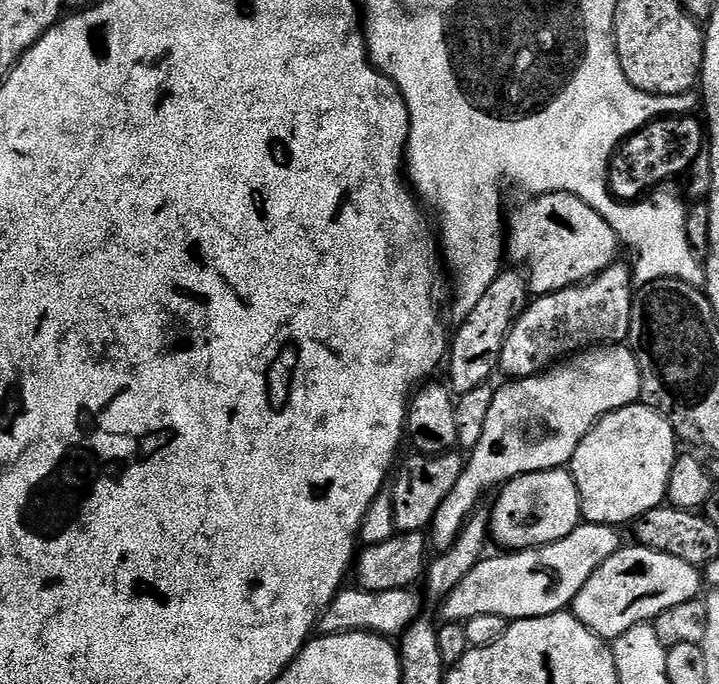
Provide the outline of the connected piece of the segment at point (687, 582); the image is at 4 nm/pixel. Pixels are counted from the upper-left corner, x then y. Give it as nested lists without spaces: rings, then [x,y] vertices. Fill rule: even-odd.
[[[621,547],[619,552],[606,558],[606,562],[590,574],[586,586],[578,590],[570,605],[576,619],[609,642],[634,626],[655,621],[662,610],[670,610],[670,606],[678,606],[678,602],[690,602],[701,595],[702,572],[697,565],[674,558],[668,552],[631,547]]]

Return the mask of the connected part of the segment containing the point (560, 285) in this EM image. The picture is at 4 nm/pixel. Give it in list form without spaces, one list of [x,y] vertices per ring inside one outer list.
[[[548,192],[544,196],[528,198],[513,214],[512,224],[510,220],[506,228],[507,259],[526,269],[528,290],[533,297],[573,288],[591,280],[617,263],[616,244],[618,237],[610,222],[582,202],[582,198],[565,192]]]

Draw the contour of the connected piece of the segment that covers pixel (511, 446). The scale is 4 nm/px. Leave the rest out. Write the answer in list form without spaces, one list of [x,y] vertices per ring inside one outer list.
[[[605,344],[575,353],[563,362],[556,362],[537,376],[526,376],[504,382],[501,388],[494,391],[494,402],[490,402],[490,414],[486,414],[486,426],[482,436],[478,438],[478,446],[467,453],[464,469],[458,478],[458,486],[446,494],[446,502],[438,506],[438,514],[433,518],[430,528],[430,540],[437,549],[449,548],[460,527],[477,507],[480,495],[487,488],[499,489],[509,480],[525,476],[531,472],[551,472],[571,465],[574,450],[582,442],[582,438],[600,421],[601,416],[610,414],[627,404],[637,403],[640,395],[640,367],[631,348],[624,344]]]

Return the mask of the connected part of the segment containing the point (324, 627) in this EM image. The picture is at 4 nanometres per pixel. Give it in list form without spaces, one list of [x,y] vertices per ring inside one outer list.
[[[345,587],[337,592],[330,602],[330,606],[325,608],[319,621],[318,628],[325,636],[338,636],[341,632],[374,632],[389,638],[399,637],[414,621],[421,619],[420,600],[415,596],[415,591],[399,588],[398,590],[382,590],[381,592],[365,592],[363,587]]]

